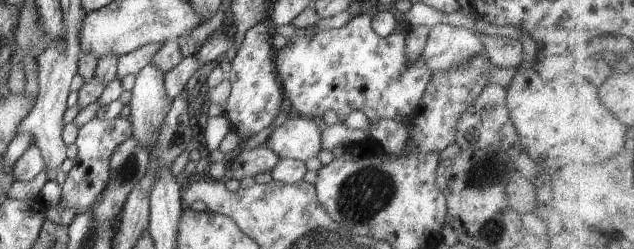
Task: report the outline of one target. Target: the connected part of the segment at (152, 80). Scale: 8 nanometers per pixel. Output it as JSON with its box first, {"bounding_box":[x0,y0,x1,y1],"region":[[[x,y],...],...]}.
{"bounding_box":[129,63,172,157],"region":[[[151,63],[137,74],[134,87],[131,89],[129,121],[132,124],[131,136],[142,146],[149,146],[150,157],[172,105],[164,87],[163,71]]]}

